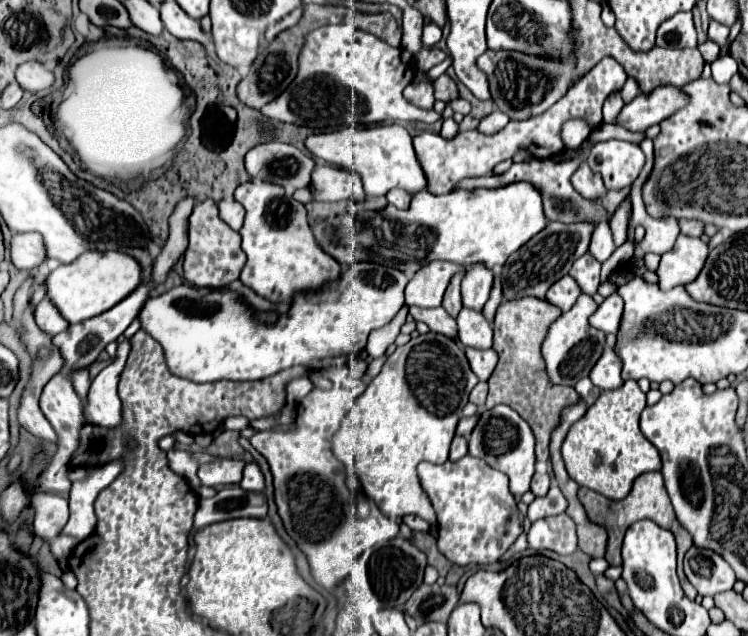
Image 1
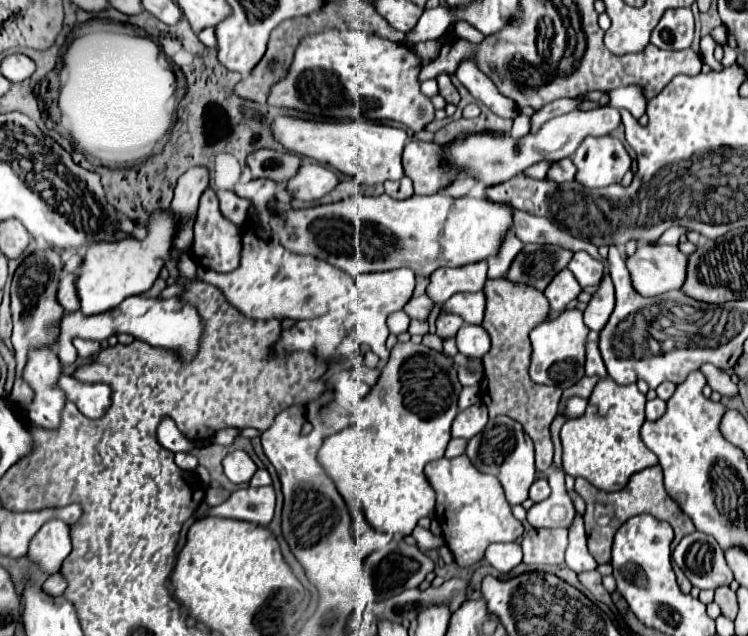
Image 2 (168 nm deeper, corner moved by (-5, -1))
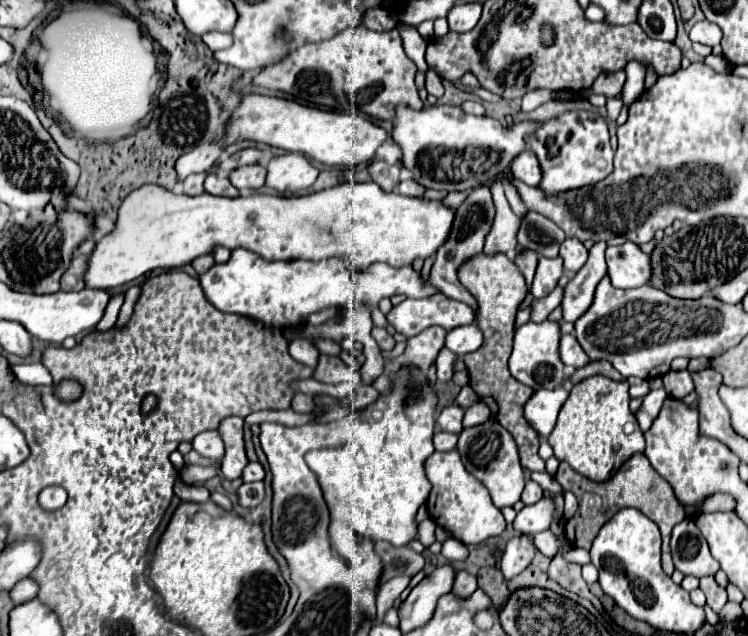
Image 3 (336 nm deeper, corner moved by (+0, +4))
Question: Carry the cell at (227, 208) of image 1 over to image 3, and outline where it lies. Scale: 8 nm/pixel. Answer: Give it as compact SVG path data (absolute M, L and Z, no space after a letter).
M210 173L204 181L204 189L212 195L224 195L224 197L238 197L238 189L226 179L218 177L216 173Z

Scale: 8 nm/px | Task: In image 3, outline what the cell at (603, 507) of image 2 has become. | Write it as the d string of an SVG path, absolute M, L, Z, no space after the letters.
M636 453L634 457L630 457L630 461L626 461L616 473L614 477L610 477L608 481L602 481L602 483L594 483L586 477L582 477L580 473L576 473L568 463L560 461L560 467L554 475L554 479L566 489L566 491L572 491L579 502L579 508L572 517L571 521L568 521L565 526L565 536L570 541L574 541L574 545L578 547L584 547L584 549L590 549L592 545L592 539L596 537L598 529L606 523L606 519L610 519L618 509L622 507L634 507L638 511L642 511L648 519L652 519L660 533L662 533L662 553L661 563L664 572L667 575L672 575L675 567L672 560L670 549L670 538L672 533L672 527L684 519L684 509L680 505L680 501L676 499L672 487L668 481L664 481L650 465L650 461L646 459L644 453Z

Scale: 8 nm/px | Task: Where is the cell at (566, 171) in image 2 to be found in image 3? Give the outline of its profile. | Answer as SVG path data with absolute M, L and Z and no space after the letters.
M522 151L518 157L514 157L510 161L510 171L514 179L526 185L538 185L538 177L542 177L542 173L538 173L538 161L534 161L534 153L530 151Z

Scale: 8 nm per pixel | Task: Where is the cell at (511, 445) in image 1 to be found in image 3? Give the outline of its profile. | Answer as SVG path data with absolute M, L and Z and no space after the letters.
M488 419L486 423L478 427L464 429L458 439L458 453L462 457L464 467L488 489L492 503L498 509L512 507L516 501L520 501L520 493L526 481L524 481L524 473L518 461L518 449L510 433L498 421Z

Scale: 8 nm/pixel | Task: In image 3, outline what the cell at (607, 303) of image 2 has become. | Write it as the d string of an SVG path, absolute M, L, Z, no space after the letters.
M604 241L594 243L588 251L586 265L564 287L564 297L560 303L564 321L574 323L590 307L590 301L594 299L594 289L602 281L602 277L606 275L604 249L606 249Z

